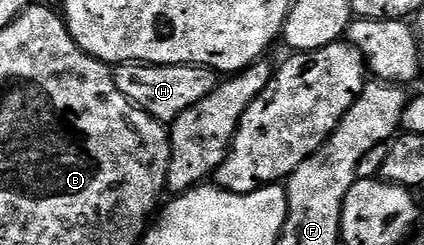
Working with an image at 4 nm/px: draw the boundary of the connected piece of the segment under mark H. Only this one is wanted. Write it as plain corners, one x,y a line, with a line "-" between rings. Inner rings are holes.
135,62
117,65
113,69
115,85
128,100
151,114
153,119
171,122
179,118
190,106
202,102
216,89
218,76
213,69
194,64
142,65

